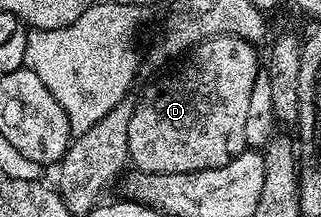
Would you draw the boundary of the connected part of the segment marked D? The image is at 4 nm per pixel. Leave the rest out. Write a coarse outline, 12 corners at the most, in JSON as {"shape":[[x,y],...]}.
{"shape":[[197,42],[137,98],[139,173],[195,173],[243,152],[253,44]]}

